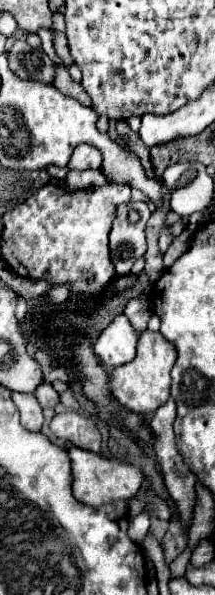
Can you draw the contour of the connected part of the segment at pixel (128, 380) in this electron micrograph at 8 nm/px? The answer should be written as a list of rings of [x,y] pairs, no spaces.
[[[144,331],[142,337],[138,339],[136,357],[130,363],[112,371],[110,375],[112,395],[130,413],[138,413],[138,415],[154,413],[170,397],[170,369],[174,367],[174,361],[176,361],[174,345],[170,345],[160,333]]]

